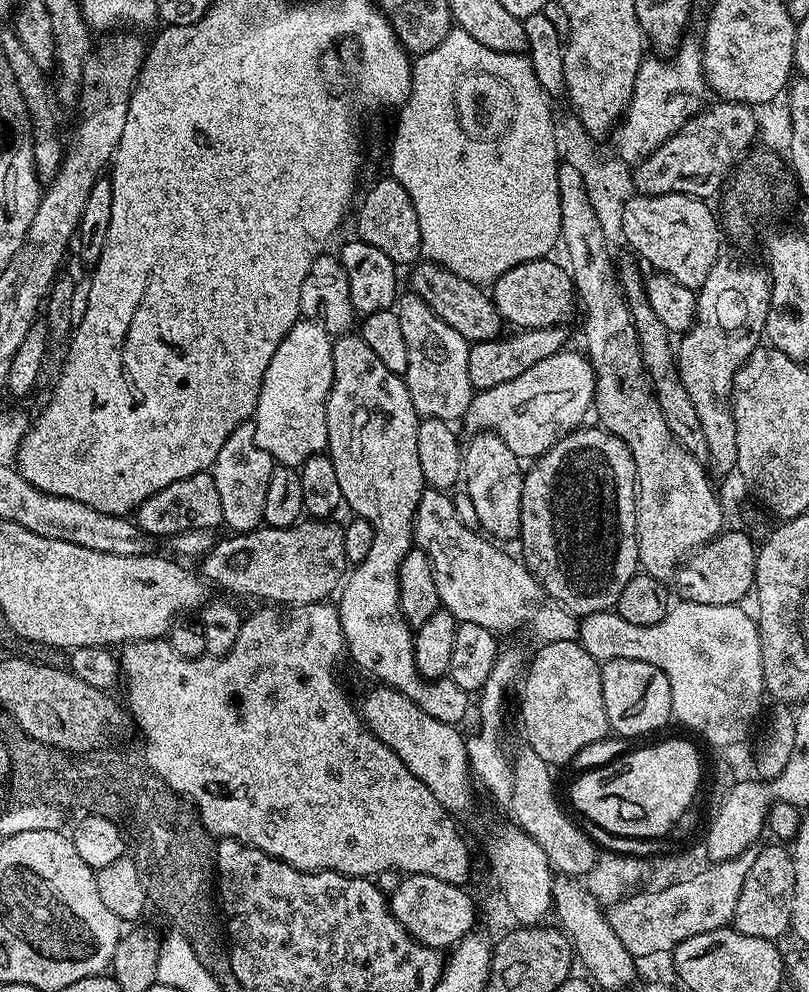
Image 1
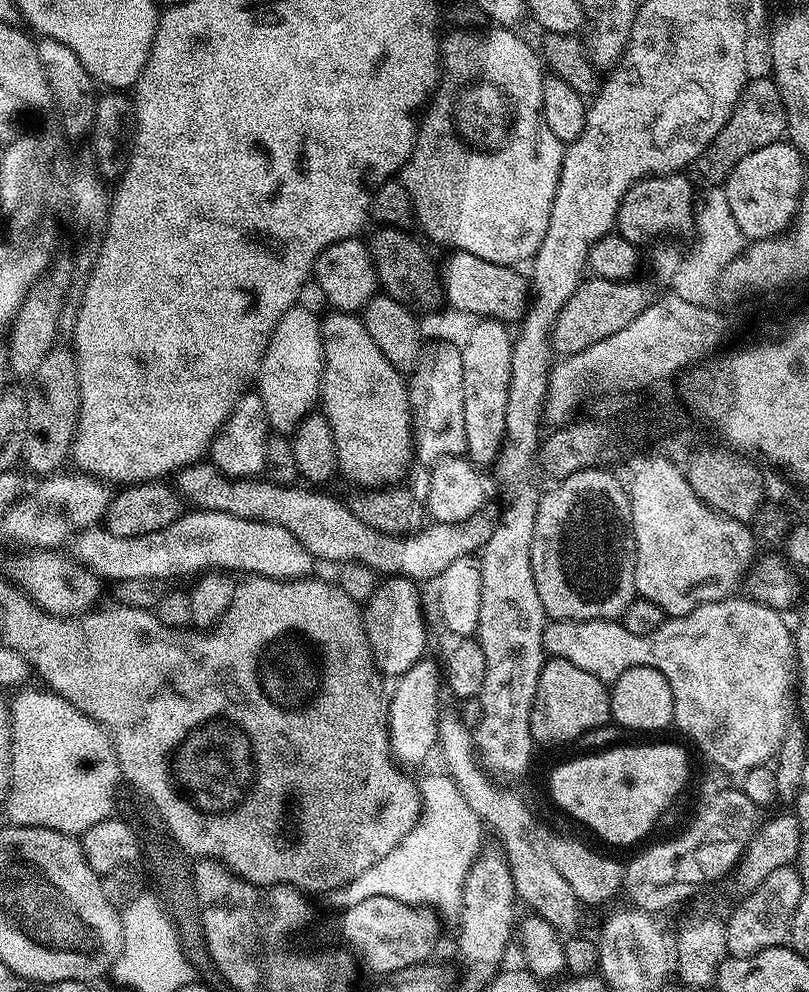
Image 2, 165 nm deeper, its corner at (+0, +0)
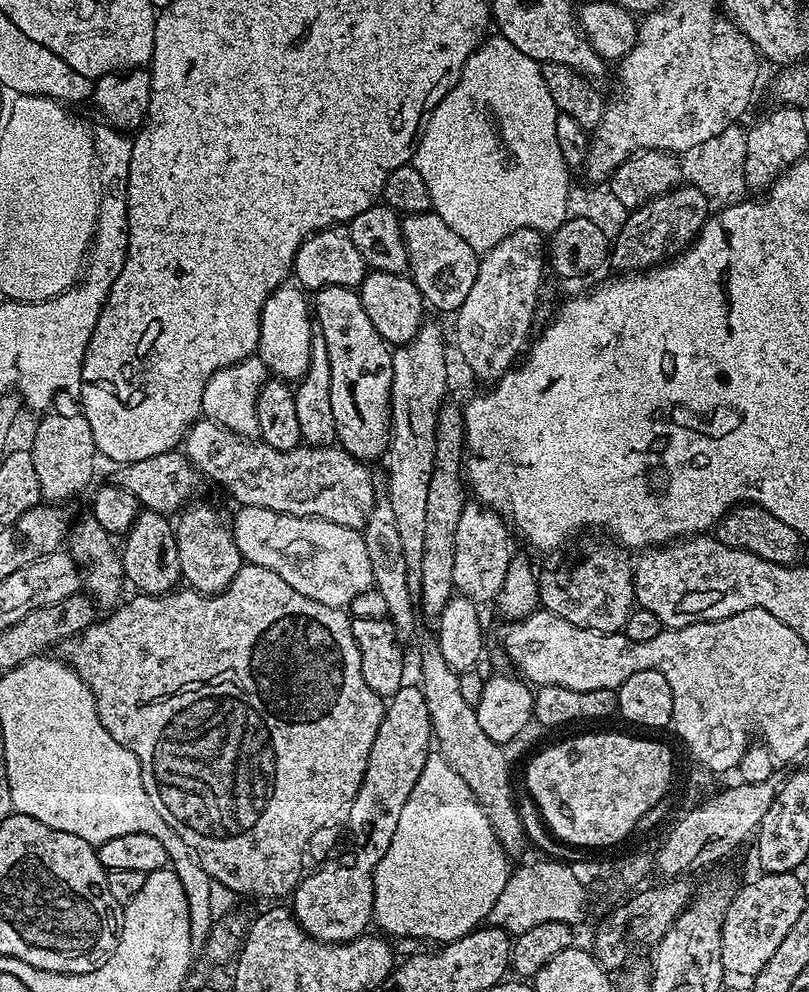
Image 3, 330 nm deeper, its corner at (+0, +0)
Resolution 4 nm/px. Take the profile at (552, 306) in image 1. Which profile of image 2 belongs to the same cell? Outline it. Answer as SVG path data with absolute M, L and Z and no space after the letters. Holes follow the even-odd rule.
M455 250L449 251L444 268L439 269L440 286L447 307L454 311L466 311L477 318L491 318L503 322L519 322L528 311L530 280L515 267L486 262L486 258L474 258Z

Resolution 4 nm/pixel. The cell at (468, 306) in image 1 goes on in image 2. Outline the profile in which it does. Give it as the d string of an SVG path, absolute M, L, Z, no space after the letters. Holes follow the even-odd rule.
M383 226L375 230L377 232L372 237L367 237L366 243L380 279L380 288L417 313L424 314L429 310L439 309L442 304L440 273L437 265L432 265L427 250L411 236L411 231Z

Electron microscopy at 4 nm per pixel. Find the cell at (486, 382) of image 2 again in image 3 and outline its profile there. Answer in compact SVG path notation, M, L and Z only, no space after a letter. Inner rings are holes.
M523 228L507 235L480 259L478 275L454 319L456 352L479 383L495 385L513 367L518 352L529 341L540 288L546 272L546 240L543 233Z

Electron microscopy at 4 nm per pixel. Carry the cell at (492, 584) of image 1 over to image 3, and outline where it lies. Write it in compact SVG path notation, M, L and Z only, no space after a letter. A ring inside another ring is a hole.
M197 420L188 429L182 441L185 455L203 477L214 480L236 500L240 506L262 506L263 509L278 513L294 514L295 517L318 517L326 521L337 522L347 528L363 529L368 512L375 501L372 489L372 472L369 465L341 448L339 445L310 447L301 444L294 450L276 450L266 446L261 440L251 440L225 427L218 426L212 420Z

